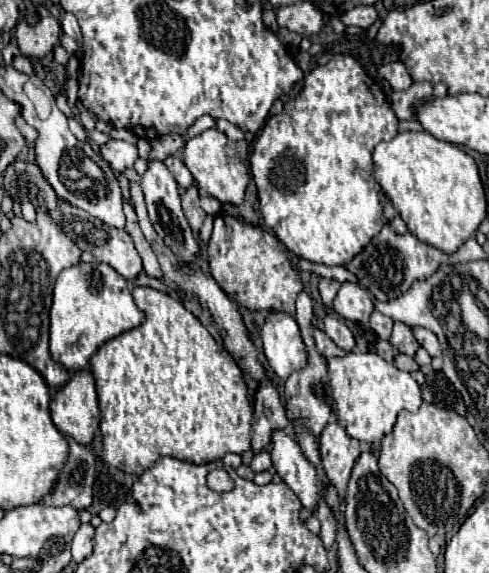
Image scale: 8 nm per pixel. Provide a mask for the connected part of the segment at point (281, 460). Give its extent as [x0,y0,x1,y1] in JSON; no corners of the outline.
[272,429,320,509]

